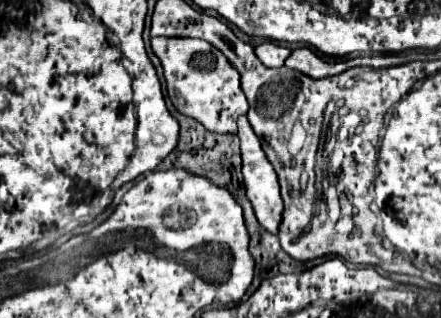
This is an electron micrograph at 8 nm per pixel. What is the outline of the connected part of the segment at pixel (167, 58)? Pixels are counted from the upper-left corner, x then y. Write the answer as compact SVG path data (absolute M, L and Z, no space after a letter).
M153 37L151 49L163 65L169 99L177 111L197 119L209 131L237 133L237 117L247 113L249 103L241 89L239 71L219 49L203 39L181 37Z

